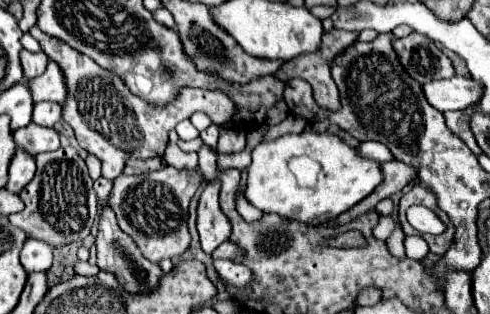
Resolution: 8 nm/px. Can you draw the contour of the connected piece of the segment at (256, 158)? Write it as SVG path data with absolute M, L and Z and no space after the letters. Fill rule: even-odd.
M303 131L299 135L281 135L275 141L261 143L253 149L251 157L251 165L247 167L245 199L263 213L277 213L281 217L297 219L309 225L321 225L367 197L369 191L373 191L381 183L379 163L393 159L383 143L363 141L357 145L357 149L353 149L345 145L337 135L317 135L309 131ZM355 151L359 155L365 155L365 159ZM301 155L307 155L321 165L321 173L317 175L317 183L313 187L299 185L295 175L287 167L289 159Z

